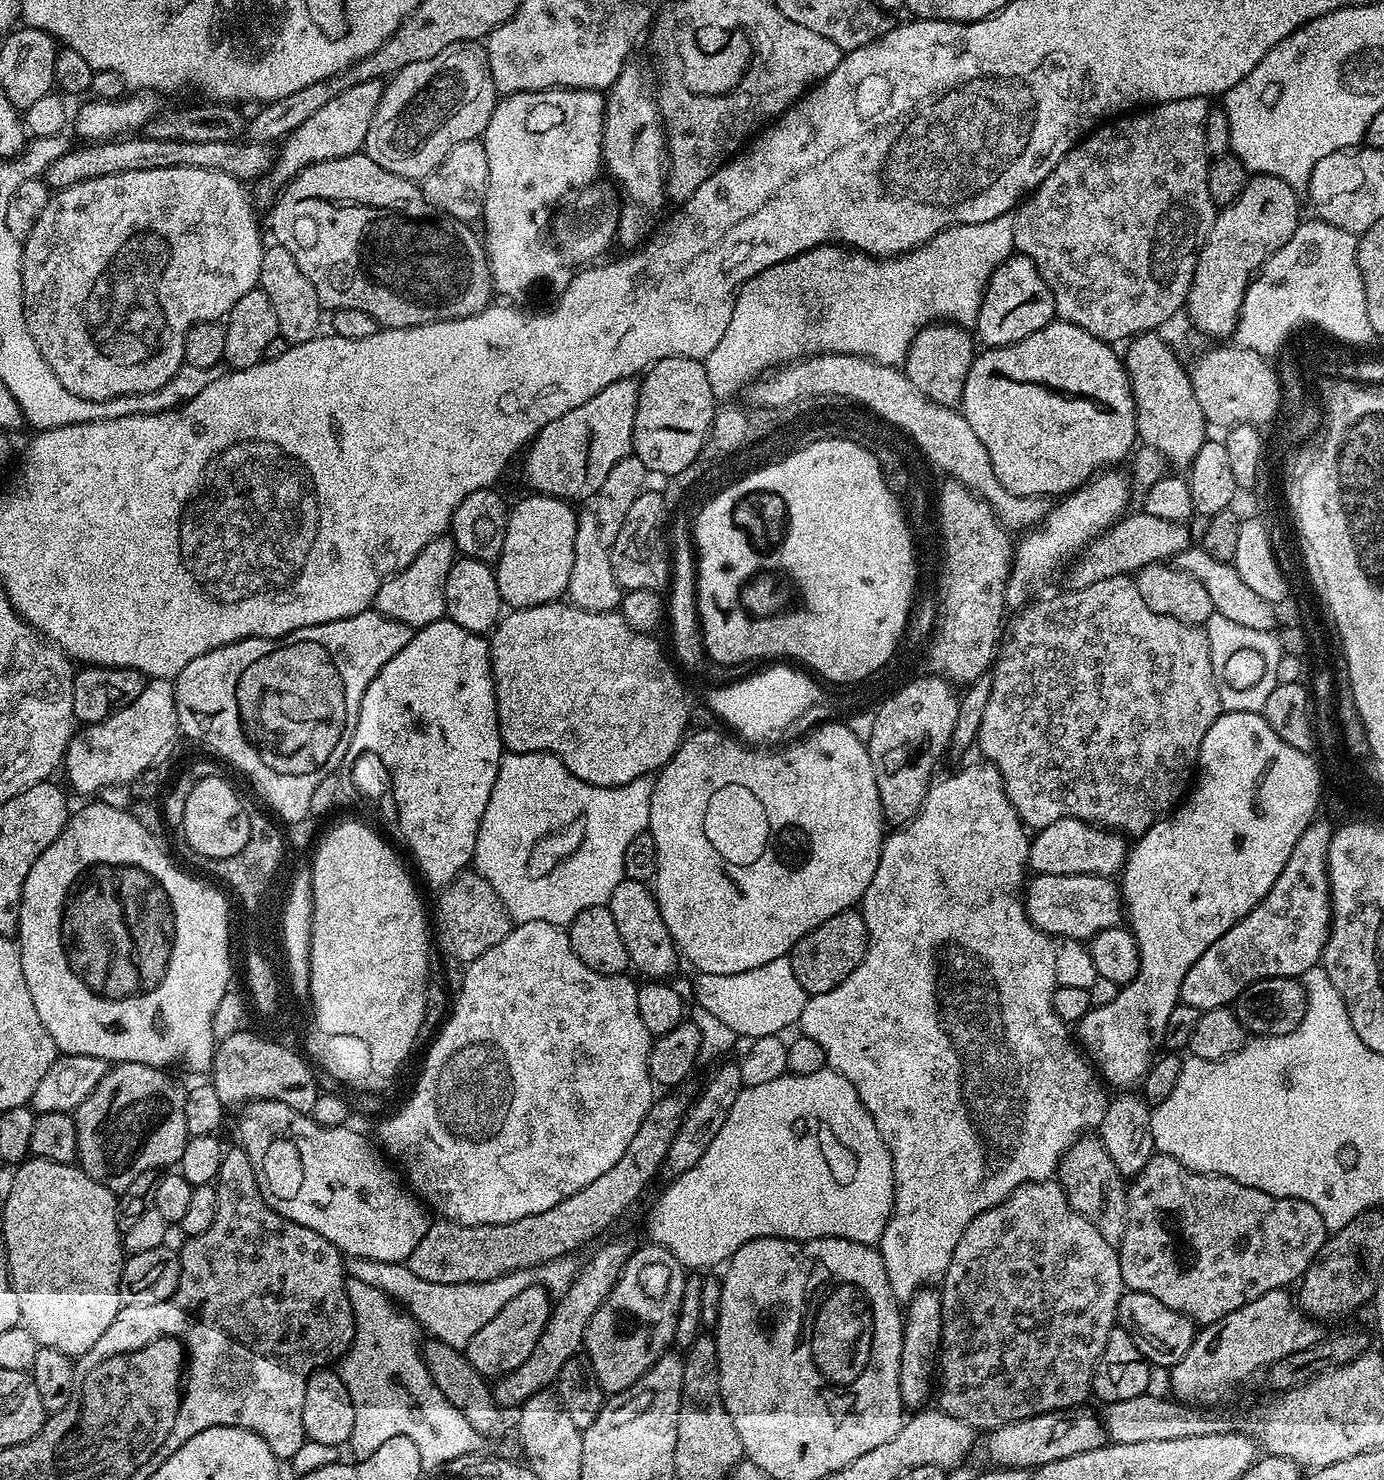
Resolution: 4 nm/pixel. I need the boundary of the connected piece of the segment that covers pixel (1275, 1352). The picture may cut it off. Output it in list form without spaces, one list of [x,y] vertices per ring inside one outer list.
[[[1283,1288],[1270,1290],[1262,1294],[1262,1298],[1254,1298],[1254,1302],[1246,1302],[1238,1310],[1226,1314],[1226,1318],[1216,1324],[1203,1325],[1192,1339],[1190,1350],[1186,1350],[1184,1357],[1170,1369],[1171,1395],[1177,1401],[1191,1406],[1220,1406],[1223,1400],[1228,1400],[1235,1394],[1236,1387],[1243,1380],[1250,1379],[1255,1372],[1263,1373],[1282,1358],[1314,1346],[1321,1339],[1321,1325],[1301,1311],[1293,1293],[1292,1296],[1290,1293]]]

